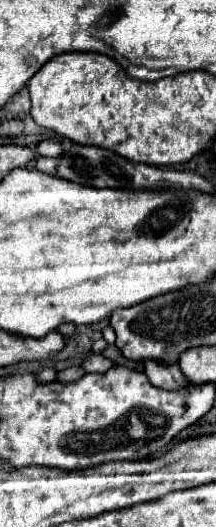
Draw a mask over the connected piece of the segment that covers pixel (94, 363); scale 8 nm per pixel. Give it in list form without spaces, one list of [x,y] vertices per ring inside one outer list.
[[[91,354],[87,360],[83,360],[85,372],[107,372],[115,362],[111,358],[105,358],[103,354]]]

